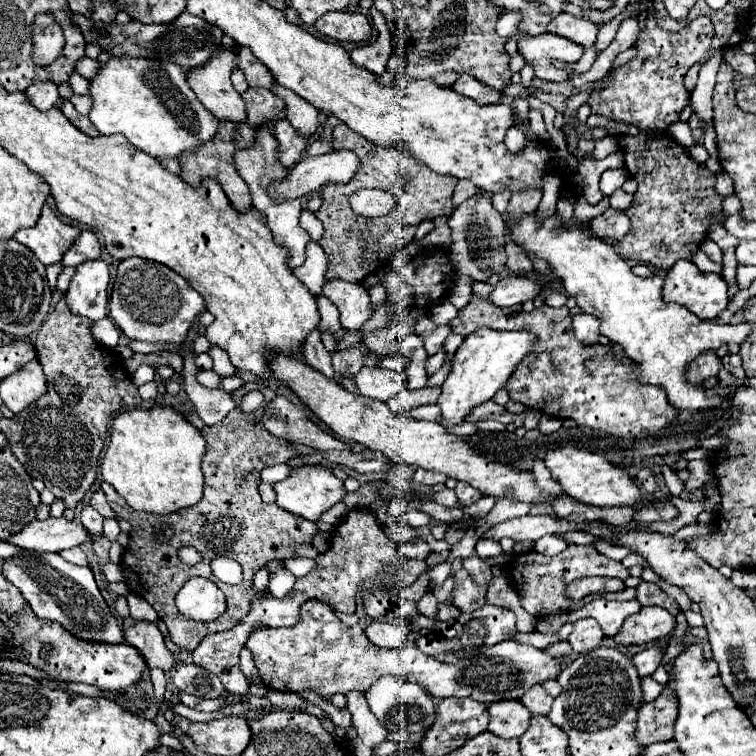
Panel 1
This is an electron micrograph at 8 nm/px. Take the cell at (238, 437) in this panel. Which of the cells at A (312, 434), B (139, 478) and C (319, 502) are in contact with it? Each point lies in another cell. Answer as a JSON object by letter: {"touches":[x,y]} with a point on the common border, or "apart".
{"A":{"touches":[269,430]},"B":{"touches":[184,507]},"C":{"touches":[294,513]}}

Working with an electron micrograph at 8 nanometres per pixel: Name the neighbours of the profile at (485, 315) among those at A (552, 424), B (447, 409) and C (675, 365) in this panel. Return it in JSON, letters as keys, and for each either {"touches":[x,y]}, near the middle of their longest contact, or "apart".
{"A":{"touches":[550,415]},"B":{"touches":[509,330]},"C":{"touches":[650,384]}}

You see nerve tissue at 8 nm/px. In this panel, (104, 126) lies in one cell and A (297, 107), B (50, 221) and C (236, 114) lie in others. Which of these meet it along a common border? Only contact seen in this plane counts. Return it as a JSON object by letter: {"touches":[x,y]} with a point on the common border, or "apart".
{"A":"apart","B":"apart","C":{"touches":[198,99]}}

